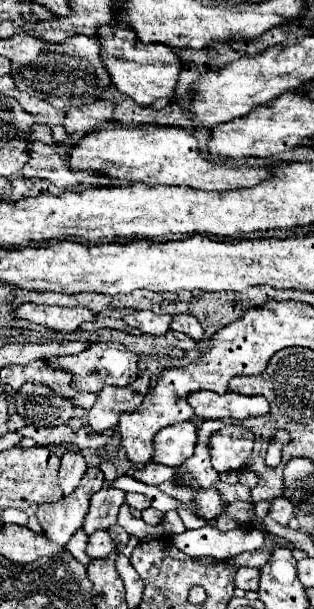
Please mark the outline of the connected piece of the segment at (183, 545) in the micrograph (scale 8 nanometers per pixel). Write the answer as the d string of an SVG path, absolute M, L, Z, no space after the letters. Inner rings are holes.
M206 524L198 530L186 530L172 536L172 542L176 548L192 558L212 556L218 560L226 560L228 556L262 548L266 534L268 532L256 528L234 528L228 532L220 532L214 524Z

